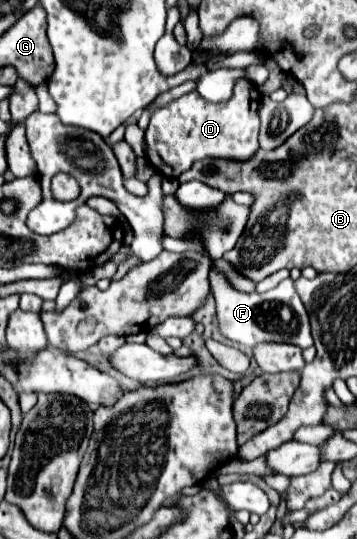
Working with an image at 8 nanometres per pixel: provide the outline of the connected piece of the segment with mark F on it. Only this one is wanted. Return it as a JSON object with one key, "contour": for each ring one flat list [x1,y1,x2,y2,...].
{"contour":[[210,273,212,293,216,299,216,313,218,313,218,331,228,341,256,347,264,341,278,341,278,343,290,343,300,349,306,349,312,343,310,335,310,321,304,303,300,301,300,295,294,289,292,279,284,279,278,287,266,291,266,293,240,293,232,289,226,279,218,273]]}

